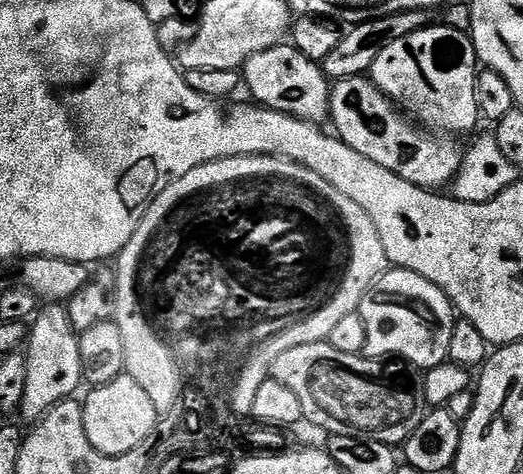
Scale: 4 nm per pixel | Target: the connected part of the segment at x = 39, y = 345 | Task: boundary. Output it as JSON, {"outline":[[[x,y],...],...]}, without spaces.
{"outline":[[[47,305],[34,316],[29,327],[29,334],[25,344],[25,354],[27,356],[27,368],[25,369],[25,397],[21,408],[21,415],[28,419],[28,424],[38,423],[41,416],[49,413],[53,405],[61,401],[72,398],[76,394],[75,390],[79,386],[84,386],[83,369],[81,361],[81,345],[79,344],[80,332],[73,329],[69,321],[69,313],[66,306]]]}

